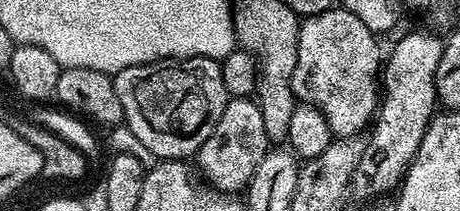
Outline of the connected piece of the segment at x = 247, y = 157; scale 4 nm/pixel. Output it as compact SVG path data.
M234 96L227 101L224 116L220 116L220 124L212 128L212 136L208 136L208 140L204 140L204 144L198 149L197 169L213 189L242 192L249 186L260 160L271 146L271 140L264 132L264 116L257 101L250 96Z

